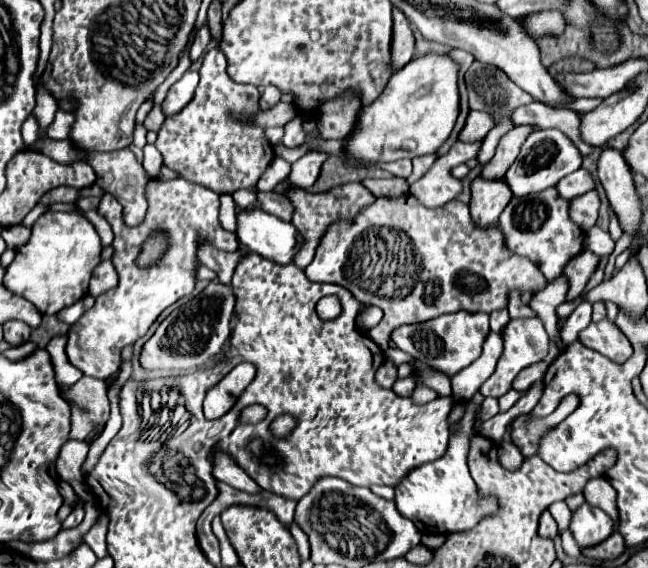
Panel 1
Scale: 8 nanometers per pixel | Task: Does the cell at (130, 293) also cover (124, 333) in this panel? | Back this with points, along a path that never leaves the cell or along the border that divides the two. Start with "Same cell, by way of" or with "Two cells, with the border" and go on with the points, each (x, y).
Same cell, by way of (126, 313)

